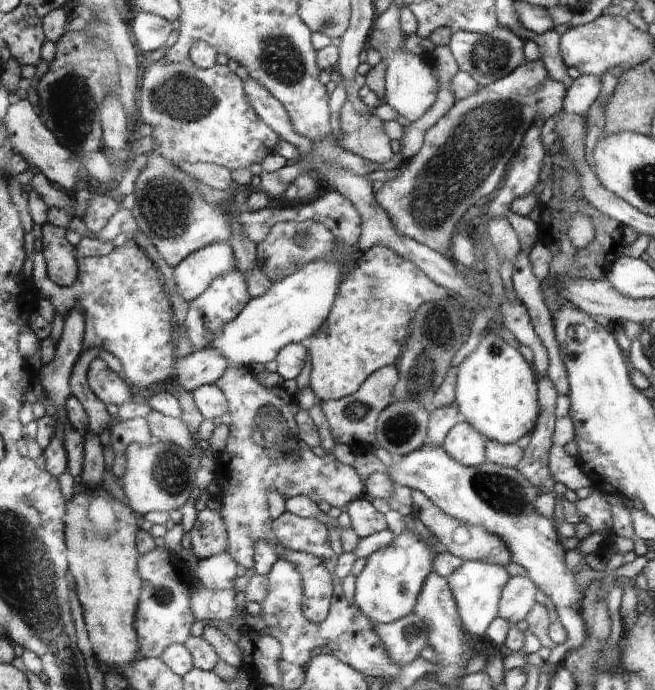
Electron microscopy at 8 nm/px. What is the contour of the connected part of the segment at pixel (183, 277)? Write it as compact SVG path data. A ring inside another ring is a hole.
M214 242L190 255L175 268L173 279L177 290L189 303L200 298L216 278L237 268L232 247Z

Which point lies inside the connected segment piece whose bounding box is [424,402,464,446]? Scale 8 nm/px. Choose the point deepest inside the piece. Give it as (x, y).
(442, 420)

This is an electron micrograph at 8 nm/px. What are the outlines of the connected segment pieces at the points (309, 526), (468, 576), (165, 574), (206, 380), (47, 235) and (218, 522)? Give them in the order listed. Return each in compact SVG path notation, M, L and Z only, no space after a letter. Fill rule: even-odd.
M288 511L272 521L272 532L279 538L278 544L314 554L332 574L338 556L330 547L327 527L318 518L302 518Z
M463 560L462 564L446 579L455 597L464 628L473 637L482 636L484 630L490 626L490 622L499 616L499 600L507 582L511 580L505 566L488 564L480 560Z
M163 543L150 554L139 560L140 574L144 581L144 591L140 602L137 627L141 642L142 658L160 658L176 643L186 645L192 636L192 626L197 620L192 610L192 590L197 581L191 565L181 560L178 552L173 552Z
M206 347L178 360L178 385L188 392L196 392L204 385L214 385L231 366L216 348Z
M46 223L43 227L42 252L48 263L50 278L62 286L72 286L78 280L78 252L76 244L68 240L68 229Z
M204 509L196 528L191 531L192 542L198 560L226 553L230 543L227 539L227 525L219 511Z

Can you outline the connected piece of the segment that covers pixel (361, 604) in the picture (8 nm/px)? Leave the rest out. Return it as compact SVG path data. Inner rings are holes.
M410 530L394 535L392 540L392 544L376 550L367 558L366 565L355 582L353 603L376 624L399 621L413 612L437 556L424 540L420 540Z

